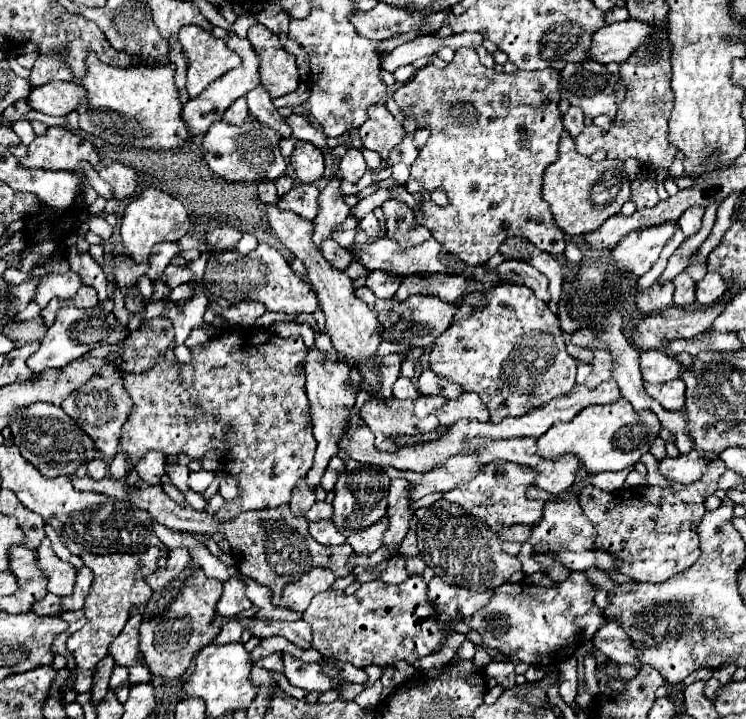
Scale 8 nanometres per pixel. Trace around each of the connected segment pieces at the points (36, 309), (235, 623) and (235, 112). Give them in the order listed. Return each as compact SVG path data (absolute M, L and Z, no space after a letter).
M31 301L22 312L19 312L13 318L13 320L15 322L29 320L36 316L39 316L41 314L41 311L42 311L42 309L38 306L38 304L36 304L36 302L34 302L34 301Z
M230 618L230 620L222 626L222 630L220 630L220 634L216 636L214 644L216 644L216 646L224 646L224 644L240 642L240 636L242 636L242 630L244 630L244 628L246 628L246 622L244 622L244 620Z
M238 98L224 114L224 120L228 124L244 124L244 120L250 118L250 112L248 112L248 104L246 104L246 98Z

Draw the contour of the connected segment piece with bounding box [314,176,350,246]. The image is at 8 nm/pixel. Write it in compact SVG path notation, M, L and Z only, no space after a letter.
M330 178L330 182L320 192L320 212L314 218L314 244L322 244L322 240L330 238L332 230L340 226L350 214L350 206L344 204L344 194L340 192L340 178Z

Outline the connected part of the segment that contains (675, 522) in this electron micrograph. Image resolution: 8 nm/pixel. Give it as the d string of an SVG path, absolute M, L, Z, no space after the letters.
M720 458L708 466L702 480L692 484L672 484L670 488L636 486L604 492L596 486L586 486L580 494L580 508L592 520L598 532L596 546L616 556L618 570L636 582L664 582L686 568L698 556L698 524L706 512L704 502L718 490L718 478L726 466Z

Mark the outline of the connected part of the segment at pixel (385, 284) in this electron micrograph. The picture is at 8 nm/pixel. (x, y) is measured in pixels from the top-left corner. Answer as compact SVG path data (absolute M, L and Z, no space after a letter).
M370 272L366 278L366 286L372 288L374 294L380 298L394 298L400 286L400 276L386 272Z

